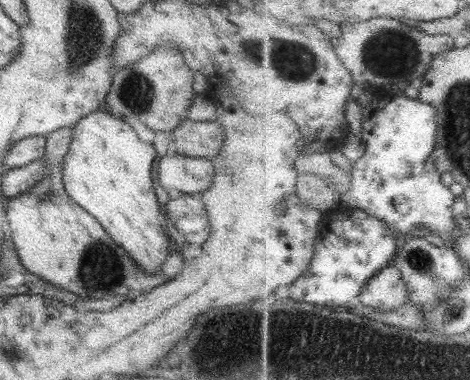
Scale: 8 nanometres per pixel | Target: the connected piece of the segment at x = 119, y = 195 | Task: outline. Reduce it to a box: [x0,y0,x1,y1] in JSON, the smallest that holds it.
[62,108,175,273]

